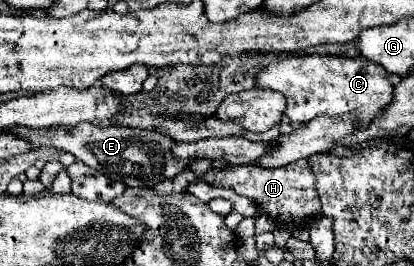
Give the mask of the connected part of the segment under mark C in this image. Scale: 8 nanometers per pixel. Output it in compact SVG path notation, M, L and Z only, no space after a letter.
M321 54L281 56L255 74L255 86L281 92L287 98L285 114L291 122L301 124L307 124L321 114L341 116L347 112L355 112L359 120L367 124L391 102L393 92L393 84L387 80L387 72L379 64L363 60L363 56L347 58Z

